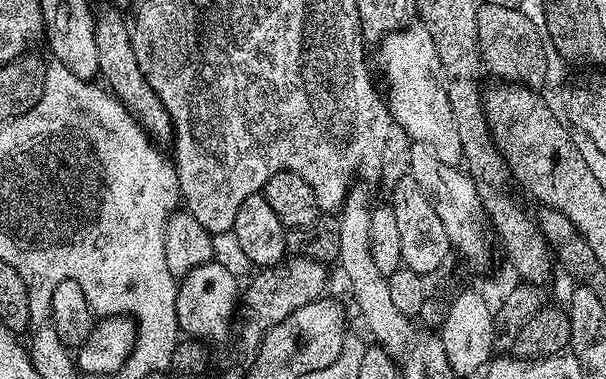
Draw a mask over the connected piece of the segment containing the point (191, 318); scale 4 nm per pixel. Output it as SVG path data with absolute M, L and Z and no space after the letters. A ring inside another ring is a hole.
M212 261L193 269L186 277L178 280L177 321L184 336L211 345L212 342L221 342L227 334L227 338L232 334L237 304L241 299L241 283L234 278L238 279L230 266ZM231 318L233 318L232 323Z

